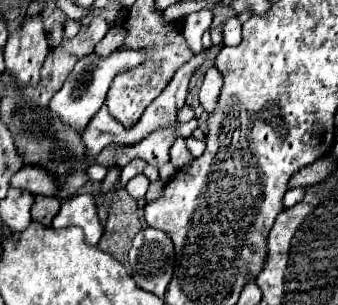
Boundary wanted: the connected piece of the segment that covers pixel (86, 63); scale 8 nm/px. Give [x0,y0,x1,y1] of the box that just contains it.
[48,48,148,132]

